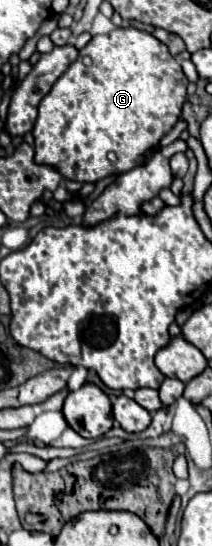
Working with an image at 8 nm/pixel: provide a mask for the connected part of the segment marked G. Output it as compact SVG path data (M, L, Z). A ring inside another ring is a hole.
M129 26L115 28L103 36L93 36L91 42L79 50L79 60L69 66L39 104L39 116L33 128L35 160L39 164L55 166L67 180L77 182L97 182L109 174L127 172L141 164L145 150L157 146L157 142L175 126L187 98L187 84L189 80L177 60L153 34ZM83 56L93 58L89 68L81 62Z

